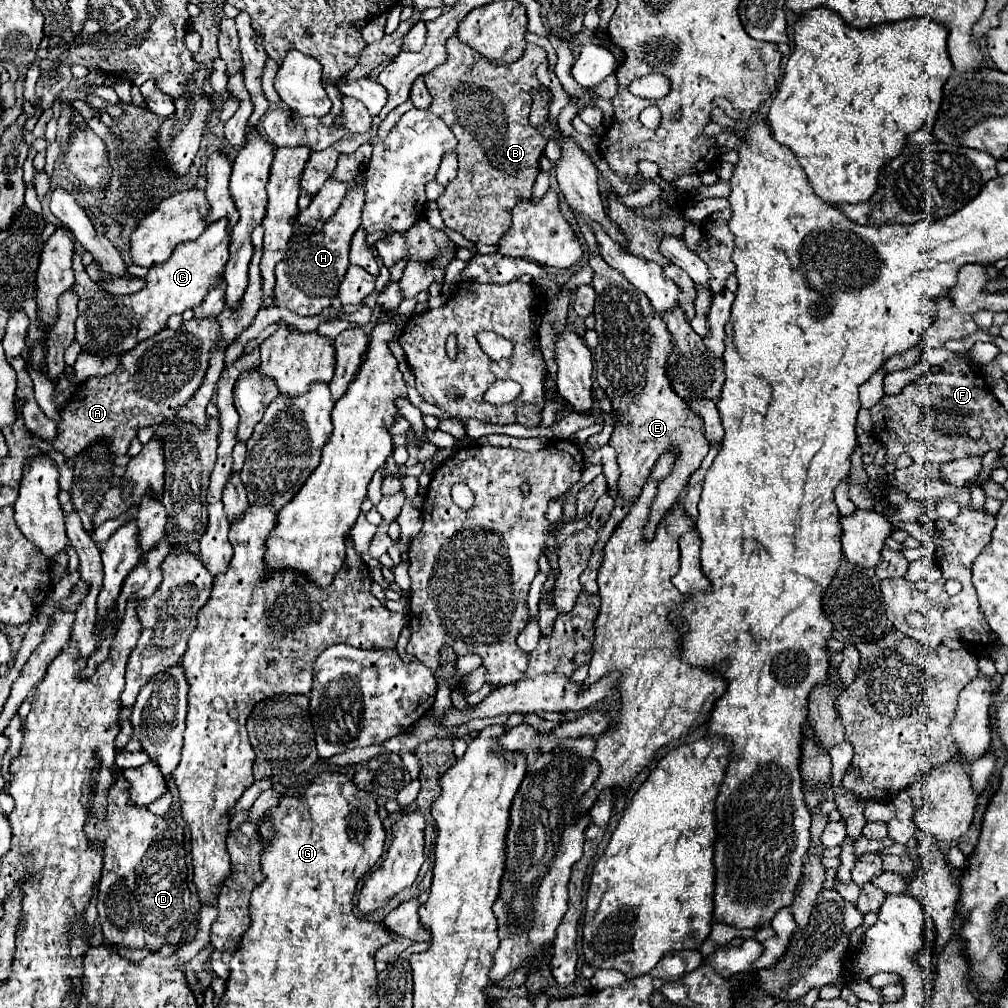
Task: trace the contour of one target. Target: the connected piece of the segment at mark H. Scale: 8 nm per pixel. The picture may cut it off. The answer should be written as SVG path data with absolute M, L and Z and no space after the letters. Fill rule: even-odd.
M359 182L357 186L351 186L339 210L331 220L327 220L327 224L323 224L321 232L317 232L307 242L291 244L287 256L275 268L277 306L287 306L289 310L301 316L315 316L331 304L331 298L337 294L343 274L349 268L349 242L361 224L363 200L365 200L365 184Z

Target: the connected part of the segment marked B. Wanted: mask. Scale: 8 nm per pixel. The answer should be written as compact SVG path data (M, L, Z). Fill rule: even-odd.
M451 36L447 40L447 62L429 74L425 74L427 90L433 98L429 112L437 114L457 136L457 158L459 158L459 174L457 178L445 188L443 196L439 196L437 206L441 210L443 222L461 232L471 242L483 242L483 244L497 244L499 236L507 232L507 224L511 222L511 208L517 204L517 200L525 200L531 196L533 182L539 174L539 158L545 152L547 138L539 132L537 126L529 122L533 96L531 90L547 90L537 80L536 69L546 59L546 55L535 55L535 48L531 44L525 46L525 52L519 60L511 64L497 64L493 60L487 60L477 50L463 44L457 36Z

